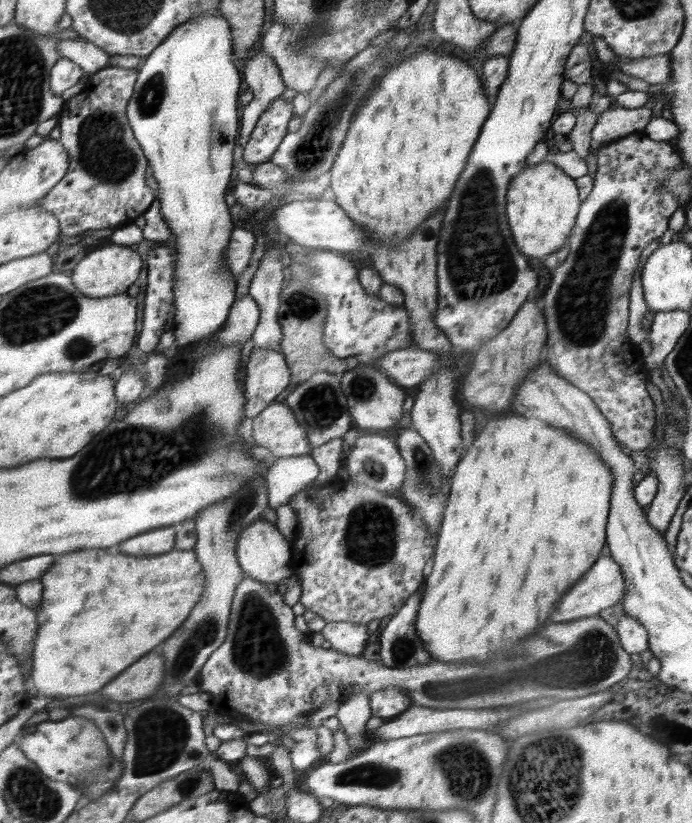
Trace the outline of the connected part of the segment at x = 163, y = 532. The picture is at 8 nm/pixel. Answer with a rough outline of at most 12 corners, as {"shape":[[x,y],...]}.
{"shape":[[173,525],[119,544],[122,554],[151,557],[175,548]]}

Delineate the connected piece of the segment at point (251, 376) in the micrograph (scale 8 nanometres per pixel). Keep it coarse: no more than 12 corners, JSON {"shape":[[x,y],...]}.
{"shape":[[253,348],[246,418],[283,392],[290,366],[279,350]]}

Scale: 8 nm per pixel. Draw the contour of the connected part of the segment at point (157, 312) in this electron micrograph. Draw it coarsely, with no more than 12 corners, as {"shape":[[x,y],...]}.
{"shape":[[176,247],[148,253],[140,342],[153,354],[174,304]]}

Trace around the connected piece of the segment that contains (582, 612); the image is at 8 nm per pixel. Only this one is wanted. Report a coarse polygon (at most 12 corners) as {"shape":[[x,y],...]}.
{"shape":[[600,557],[560,600],[550,622],[594,616],[623,601],[625,580]]}

